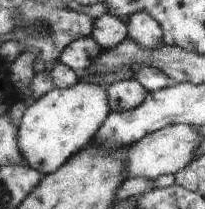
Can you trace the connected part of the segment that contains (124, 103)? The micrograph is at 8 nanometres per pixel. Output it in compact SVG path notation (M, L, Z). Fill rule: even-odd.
M136 78L118 81L108 89L114 111L131 111L140 108L150 94L148 88Z

